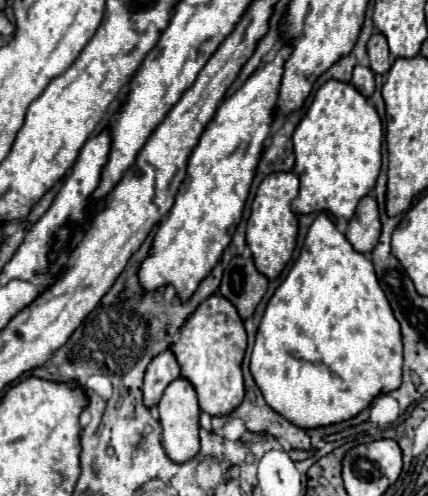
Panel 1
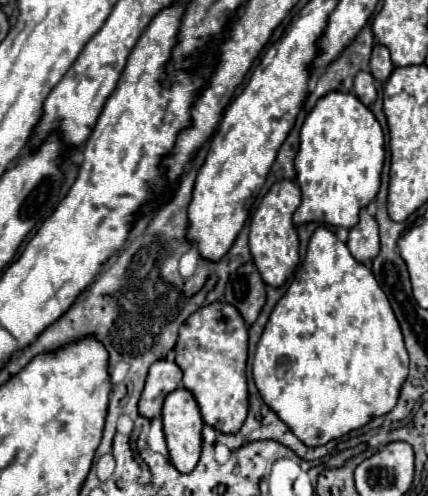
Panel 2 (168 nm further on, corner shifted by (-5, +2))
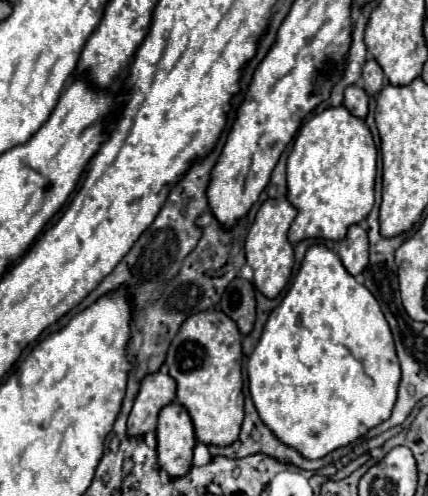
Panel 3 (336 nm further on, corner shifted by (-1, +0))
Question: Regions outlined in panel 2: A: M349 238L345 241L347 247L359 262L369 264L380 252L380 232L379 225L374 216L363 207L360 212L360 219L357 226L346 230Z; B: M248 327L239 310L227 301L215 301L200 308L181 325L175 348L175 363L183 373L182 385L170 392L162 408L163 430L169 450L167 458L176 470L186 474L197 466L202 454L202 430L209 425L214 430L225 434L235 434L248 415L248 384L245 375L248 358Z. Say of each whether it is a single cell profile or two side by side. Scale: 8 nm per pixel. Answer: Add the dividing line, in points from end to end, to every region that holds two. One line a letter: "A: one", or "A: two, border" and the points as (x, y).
A: one
B: two, border (182, 386), (186, 387), (192, 394), (204, 424)

